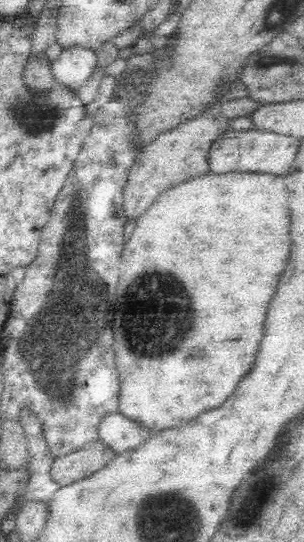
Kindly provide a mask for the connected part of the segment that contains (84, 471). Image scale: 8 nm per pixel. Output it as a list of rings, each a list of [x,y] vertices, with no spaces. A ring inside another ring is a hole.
[[[103,440],[88,442],[64,456],[54,457],[51,478],[61,487],[74,484],[104,468],[115,454],[113,448]]]

